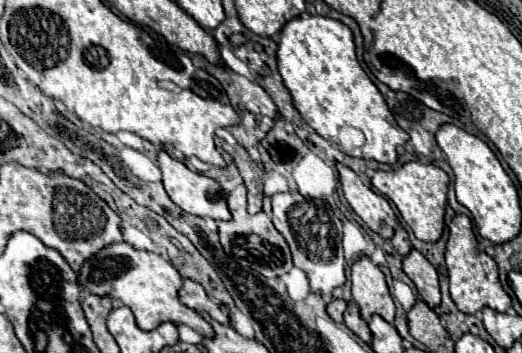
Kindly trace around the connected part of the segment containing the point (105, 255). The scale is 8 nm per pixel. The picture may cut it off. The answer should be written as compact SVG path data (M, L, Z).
M126 242L112 244L108 248L102 248L96 256L88 258L80 272L78 272L78 284L80 290L96 294L96 296L110 296L126 304L134 316L136 324L140 330L154 330L162 322L174 322L174 324L186 324L200 332L202 336L212 336L210 324L194 310L188 306L180 304L178 300L178 290L182 284L182 278L178 270L164 260L158 254L144 252L144 250L134 250Z

